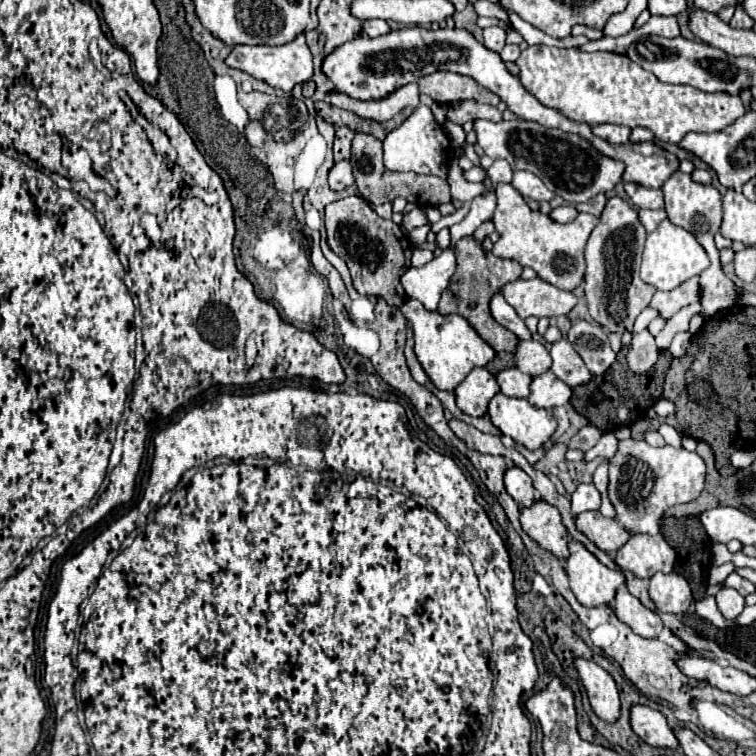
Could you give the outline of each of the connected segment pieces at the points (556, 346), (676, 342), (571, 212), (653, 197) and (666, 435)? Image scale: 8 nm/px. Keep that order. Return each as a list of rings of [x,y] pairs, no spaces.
[[[567,339],[553,343],[551,357],[553,357],[551,371],[555,373],[557,379],[565,381],[569,387],[587,385],[591,381],[589,369],[585,367],[583,359],[577,355],[577,351],[571,347],[571,343]]]
[[[679,333],[679,335],[675,335],[675,339],[673,339],[671,347],[669,347],[671,357],[683,357],[683,355],[687,353],[689,341],[691,341],[691,335],[689,335],[689,333]]]
[[[561,205],[549,213],[549,217],[557,223],[569,223],[577,217],[577,209],[573,205]]]
[[[625,183],[625,191],[631,197],[633,205],[639,209],[661,209],[663,207],[661,189],[647,189],[637,183]]]
[[[661,423],[661,427],[659,427],[657,431],[659,431],[661,437],[665,439],[665,443],[675,445],[675,447],[681,447],[681,433],[679,433],[675,427],[671,427],[671,425],[667,425],[667,423]]]

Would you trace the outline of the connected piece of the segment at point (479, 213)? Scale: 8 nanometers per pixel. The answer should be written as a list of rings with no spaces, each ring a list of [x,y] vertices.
[[[485,193],[485,195],[475,197],[475,199],[471,201],[471,207],[469,207],[467,217],[465,217],[461,223],[457,223],[457,225],[451,227],[451,241],[453,241],[453,245],[455,245],[461,237],[465,237],[465,235],[469,235],[469,233],[475,233],[475,229],[477,229],[483,221],[491,219],[495,207],[497,207],[497,197],[495,197],[495,193]]]

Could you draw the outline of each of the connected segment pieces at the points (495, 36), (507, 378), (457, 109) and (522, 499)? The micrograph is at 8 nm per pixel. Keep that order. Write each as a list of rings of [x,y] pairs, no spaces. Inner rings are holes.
[[[487,27],[487,29],[483,29],[483,37],[485,37],[483,45],[485,45],[487,49],[499,53],[499,51],[505,47],[505,37],[507,37],[507,33],[505,33],[503,27]]]
[[[517,367],[503,369],[497,375],[497,383],[501,387],[501,393],[507,395],[507,397],[523,397],[523,399],[527,399],[531,381],[533,381],[533,377],[521,373]]]
[[[461,101],[461,103],[453,103],[449,107],[449,113],[447,113],[447,119],[451,123],[457,123],[457,125],[463,125],[471,119],[489,119],[489,121],[501,121],[503,115],[497,107],[493,105],[481,105],[477,101]]]
[[[519,467],[507,469],[503,481],[505,481],[507,493],[519,503],[519,507],[529,507],[535,501],[535,497],[533,497],[535,489],[533,489],[531,477],[523,469],[519,469]]]

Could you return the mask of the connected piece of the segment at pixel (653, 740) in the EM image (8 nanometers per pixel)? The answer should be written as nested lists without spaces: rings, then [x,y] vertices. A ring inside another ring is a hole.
[[[631,705],[631,727],[633,731],[649,745],[653,747],[679,747],[679,741],[669,727],[663,713],[657,709],[651,709],[647,705]]]

